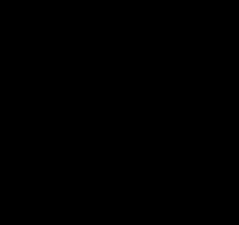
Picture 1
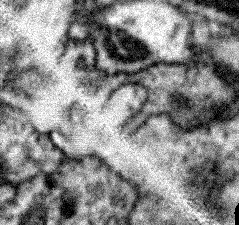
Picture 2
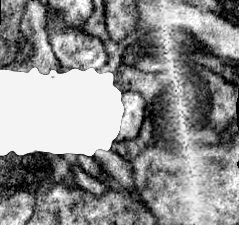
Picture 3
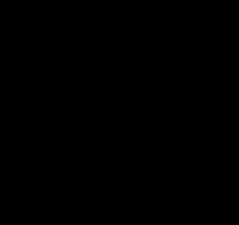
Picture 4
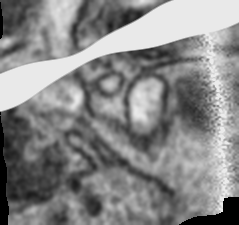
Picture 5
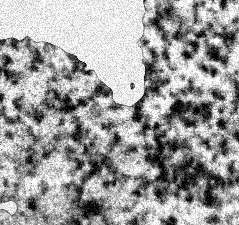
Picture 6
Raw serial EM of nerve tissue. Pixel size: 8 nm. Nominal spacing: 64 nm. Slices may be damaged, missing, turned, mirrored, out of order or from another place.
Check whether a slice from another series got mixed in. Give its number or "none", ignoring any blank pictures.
6

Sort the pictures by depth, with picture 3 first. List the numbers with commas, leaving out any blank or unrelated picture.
3, 5, 2

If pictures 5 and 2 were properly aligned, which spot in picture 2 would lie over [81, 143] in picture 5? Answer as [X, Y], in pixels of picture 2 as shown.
[63, 142]

